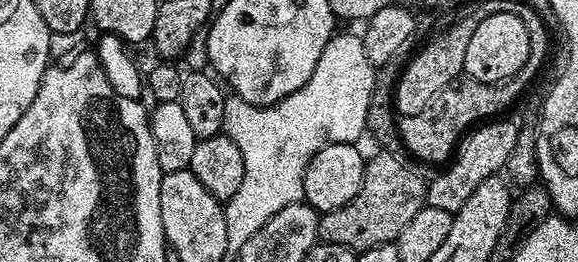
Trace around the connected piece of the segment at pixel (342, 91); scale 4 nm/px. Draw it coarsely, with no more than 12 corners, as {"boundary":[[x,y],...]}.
{"boundary":[[336,34],[270,106],[226,101],[245,162],[223,210],[244,244],[303,200],[307,163],[367,128],[376,69]]}

